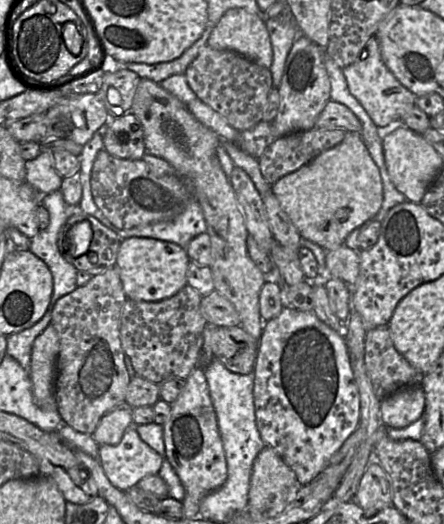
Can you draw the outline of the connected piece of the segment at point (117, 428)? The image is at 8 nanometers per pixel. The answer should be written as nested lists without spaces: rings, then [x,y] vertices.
[[[123,402],[100,419],[96,429],[91,434],[98,446],[116,445],[121,441],[124,432],[133,426],[132,410],[133,407]]]

